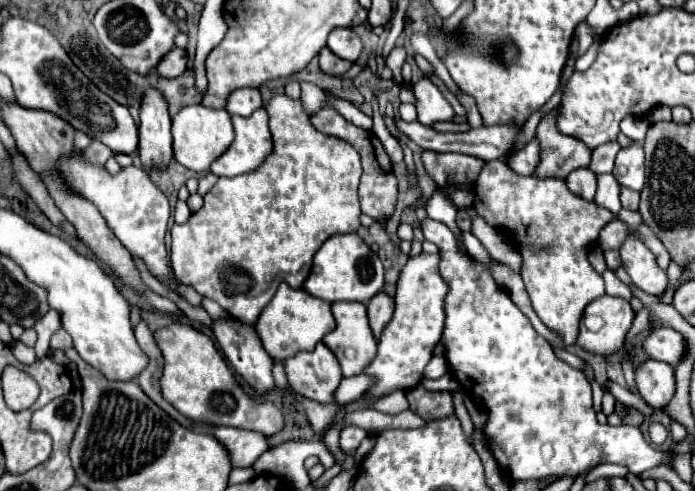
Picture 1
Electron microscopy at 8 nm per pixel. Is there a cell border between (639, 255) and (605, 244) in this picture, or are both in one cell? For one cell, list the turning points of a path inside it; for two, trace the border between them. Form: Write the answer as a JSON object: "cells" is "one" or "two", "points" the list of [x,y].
{"cells":"two","points":[[618,219],[620,219],[627,226],[627,236],[624,240],[624,243],[622,244],[622,247],[619,250]]}

